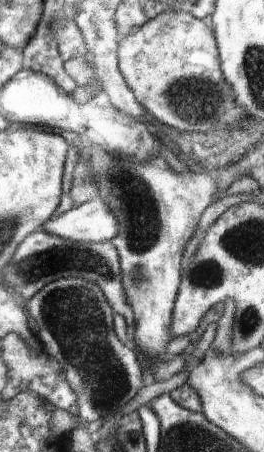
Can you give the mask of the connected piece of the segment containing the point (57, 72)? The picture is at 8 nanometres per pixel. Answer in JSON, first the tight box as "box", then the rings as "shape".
{"box":[22,28,77,94],"shape":[[[44,28],[40,35],[36,35],[35,39],[26,45],[22,64],[25,70],[41,72],[52,77],[68,94],[72,94],[77,86],[75,80],[65,73],[64,62],[59,56],[54,33],[48,28]]]}

